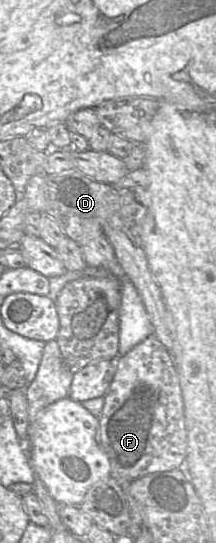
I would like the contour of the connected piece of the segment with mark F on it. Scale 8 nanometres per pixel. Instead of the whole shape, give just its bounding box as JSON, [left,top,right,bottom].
[100,333,187,481]

